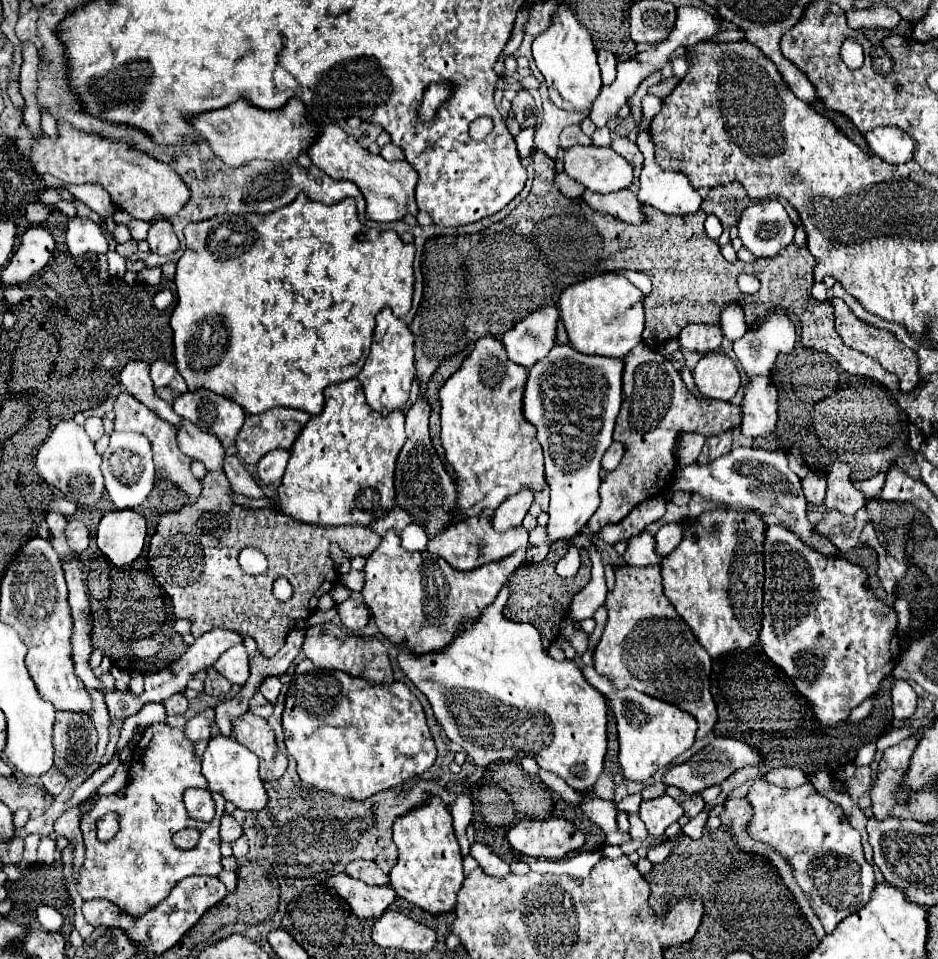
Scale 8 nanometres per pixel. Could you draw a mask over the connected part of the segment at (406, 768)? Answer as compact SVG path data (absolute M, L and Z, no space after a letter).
M303 659L295 667L295 677L291 679L285 695L281 727L287 751L297 761L301 781L343 799L361 801L383 789L395 787L405 779L427 771L437 757L423 707L405 683L395 681L391 685L369 685L365 679L351 677L343 671L319 669L309 659Z

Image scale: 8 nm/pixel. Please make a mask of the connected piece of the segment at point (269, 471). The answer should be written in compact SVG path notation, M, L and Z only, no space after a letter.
M277 449L277 451L269 451L269 455L265 455L257 467L259 467L259 479L263 483L275 483L283 477L285 467L289 463L289 449Z

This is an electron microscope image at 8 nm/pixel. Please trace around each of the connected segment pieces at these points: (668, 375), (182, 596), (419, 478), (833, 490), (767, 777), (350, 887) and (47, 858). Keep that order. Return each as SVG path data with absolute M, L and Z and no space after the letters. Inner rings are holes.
M639 343L625 355L623 369L623 405L615 425L615 441L625 445L623 461L615 471L609 471L599 487L601 505L587 523L587 529L597 533L605 525L619 523L641 501L665 495L671 491L675 469L675 443L681 433L697 431L701 435L721 435L741 423L741 407L729 401L699 401L693 397L679 371L661 353L645 343Z
M221 471L207 473L201 479L201 487L203 489L197 501L185 503L177 513L161 515L161 521L149 541L149 555L147 555L149 569L153 571L161 587L165 587L167 595L173 601L175 617L191 619L193 621L191 633L195 637L215 627L235 633L247 633L257 641L257 647L265 657L273 657L285 643L287 627L293 621L307 619L311 613L315 613L319 597L335 587L337 571L329 553L331 543L337 543L345 551L347 559L353 559L357 555L369 557L373 549L377 549L377 545L381 543L381 537L369 527L313 527L307 523L297 523L295 519L285 517L281 511L251 509L237 505L233 501L233 489L225 473ZM245 547L257 547L269 559L269 569L263 575L249 577L241 571L241 567L237 567L237 555ZM277 577L285 577L295 589L295 595L287 603L277 603L277 599L273 597L271 585Z
M419 395L419 399L407 411L407 441L399 453L397 469L395 469L395 489L397 489L397 505L411 511L415 521L427 527L427 535L433 537L441 529L453 523L455 519L455 485L451 475L445 471L441 459L437 457L431 437L429 437L429 399Z
M833 459L827 469L827 497L825 507L837 509L846 515L853 515L869 503L869 499L853 487L849 479L849 465Z
M775 767L767 773L761 773L761 779L767 783L775 783L781 787L797 787L807 781L807 775L801 769L791 769L791 767Z
M347 873L331 875L323 881L323 887L341 895L341 899L345 899L357 919L379 919L397 897L389 885L367 885L359 879L349 877Z
M43 837L41 845L39 845L39 863L51 865L53 863L53 853L55 853L55 843L51 839Z

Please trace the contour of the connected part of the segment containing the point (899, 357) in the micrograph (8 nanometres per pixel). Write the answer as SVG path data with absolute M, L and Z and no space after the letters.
M833 297L833 299L831 299L831 305L833 305L833 309L835 309L835 329L837 329L837 333L841 335L843 343L845 343L847 347L857 349L857 351L861 351L861 353L873 357L875 361L879 361L887 371L891 371L891 373L895 373L895 375L899 377L899 381L901 381L901 391L911 391L911 389L917 385L917 365L919 365L919 363L917 363L917 355L915 355L909 347L905 347L905 345L903 345L895 335L891 335L889 331L871 327L871 325L867 325L865 321L857 319L857 317L853 315L853 311L845 305L843 299Z

